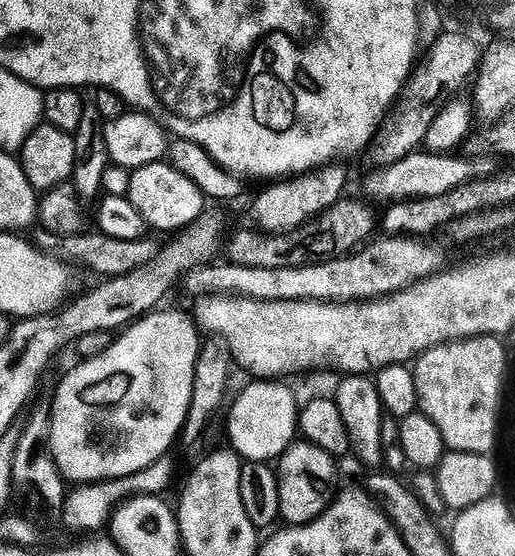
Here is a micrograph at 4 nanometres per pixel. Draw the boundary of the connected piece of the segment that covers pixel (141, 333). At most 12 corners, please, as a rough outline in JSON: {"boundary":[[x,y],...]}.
{"boundary":[[152,312],[59,382],[68,483],[149,468],[184,433],[201,349]]}

